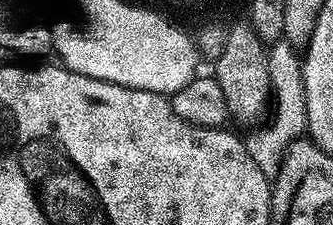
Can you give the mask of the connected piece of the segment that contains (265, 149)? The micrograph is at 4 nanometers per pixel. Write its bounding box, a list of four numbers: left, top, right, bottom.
[244,39,308,178]

